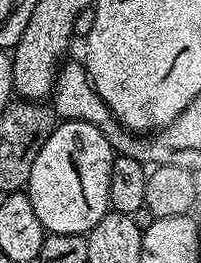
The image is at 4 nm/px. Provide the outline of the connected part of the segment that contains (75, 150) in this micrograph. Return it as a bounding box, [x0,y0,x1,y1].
[27,120,114,235]

